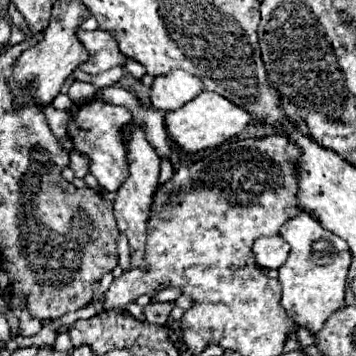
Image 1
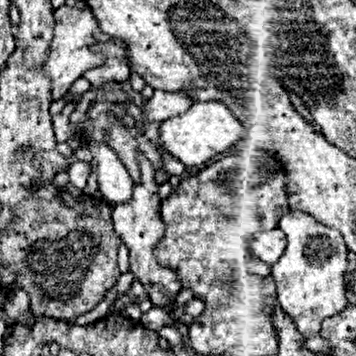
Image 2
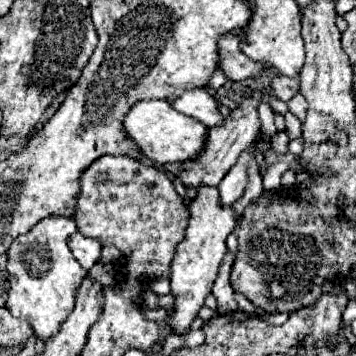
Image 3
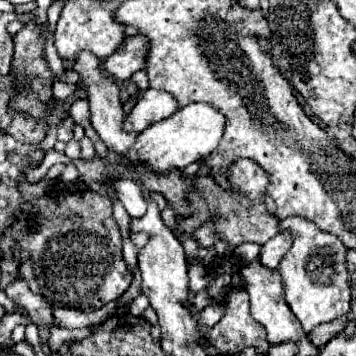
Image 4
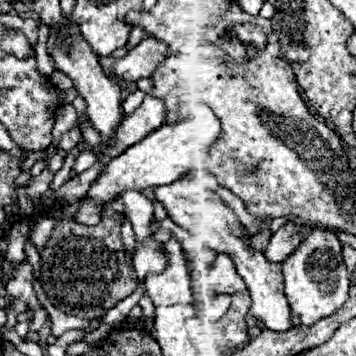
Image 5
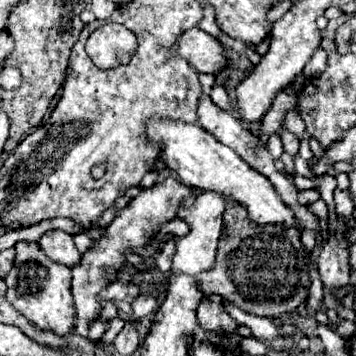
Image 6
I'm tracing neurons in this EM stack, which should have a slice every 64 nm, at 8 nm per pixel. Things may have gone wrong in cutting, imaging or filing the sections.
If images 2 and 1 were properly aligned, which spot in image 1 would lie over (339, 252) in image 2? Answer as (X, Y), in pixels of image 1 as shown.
(344, 259)

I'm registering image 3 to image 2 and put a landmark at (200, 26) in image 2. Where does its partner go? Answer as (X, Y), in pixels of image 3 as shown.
(154, 21)

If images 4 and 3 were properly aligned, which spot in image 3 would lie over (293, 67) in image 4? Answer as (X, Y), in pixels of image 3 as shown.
(62, 67)

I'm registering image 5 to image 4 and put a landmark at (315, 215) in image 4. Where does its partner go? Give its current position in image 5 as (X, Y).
(315, 210)

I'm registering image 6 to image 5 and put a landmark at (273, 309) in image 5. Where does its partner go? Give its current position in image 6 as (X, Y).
(85, 313)

